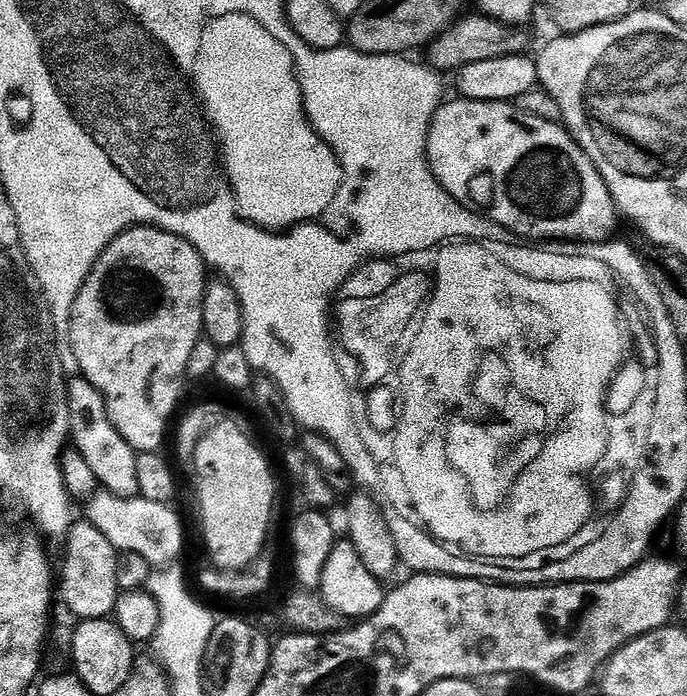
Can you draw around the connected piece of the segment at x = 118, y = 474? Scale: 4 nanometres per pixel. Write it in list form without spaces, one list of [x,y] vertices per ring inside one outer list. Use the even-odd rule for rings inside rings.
[[[74,378],[68,380],[68,409],[70,410],[70,437],[74,452],[81,455],[90,466],[97,485],[103,491],[114,494],[118,498],[134,498],[140,495],[138,490],[138,455],[135,448],[118,434],[114,422],[110,422],[110,414],[106,410],[104,396],[89,380]]]

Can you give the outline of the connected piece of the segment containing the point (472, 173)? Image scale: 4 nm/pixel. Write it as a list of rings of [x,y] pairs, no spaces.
[[[453,98],[449,104],[448,101],[441,103],[428,131],[428,165],[434,178],[459,204],[466,206],[472,212],[479,212],[480,215],[488,217],[517,238],[523,238],[528,242],[579,242],[581,244],[602,244],[613,239],[612,231],[616,228],[618,209],[602,174],[598,174],[594,162],[590,162],[588,155],[578,147],[576,140],[568,133],[563,124],[542,122],[542,118],[533,118],[531,114],[522,114],[522,110],[516,107],[515,103],[478,102],[477,100],[459,98]]]

